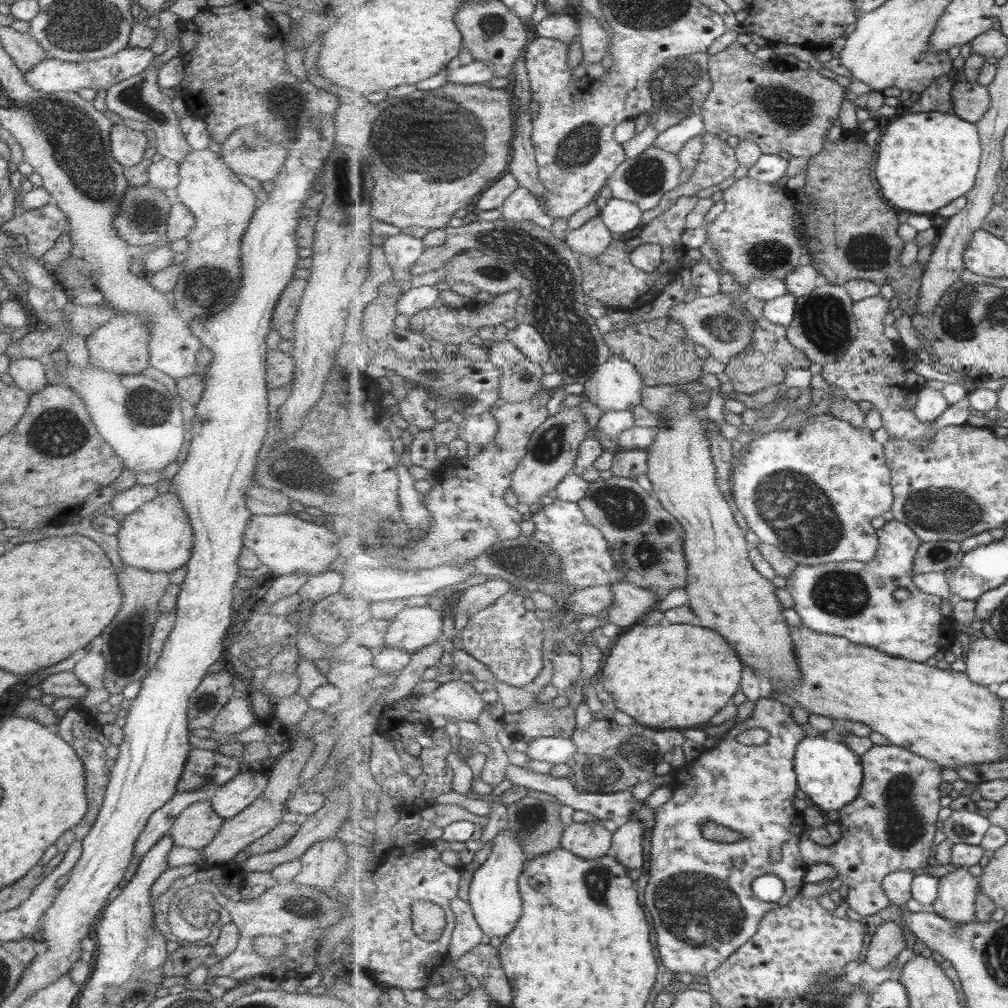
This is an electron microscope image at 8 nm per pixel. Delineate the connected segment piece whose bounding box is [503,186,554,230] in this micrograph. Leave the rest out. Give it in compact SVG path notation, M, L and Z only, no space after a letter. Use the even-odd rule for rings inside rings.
M522 186L505 202L503 210L503 218L516 223L535 223L548 230L554 226L540 199Z

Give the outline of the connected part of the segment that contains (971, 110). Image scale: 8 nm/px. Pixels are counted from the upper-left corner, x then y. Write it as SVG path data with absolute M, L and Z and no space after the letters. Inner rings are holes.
M958 82L954 88L954 112L968 122L979 124L990 108L992 108L992 93L987 86L979 82Z

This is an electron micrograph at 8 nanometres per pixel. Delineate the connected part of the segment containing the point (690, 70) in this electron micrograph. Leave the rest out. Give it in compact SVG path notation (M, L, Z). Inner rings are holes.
M730 30L721 36L716 43L710 47L708 53L692 53L691 55L674 60L672 64L668 64L668 74L662 81L663 84L663 100L660 107L656 108L654 118L657 120L655 127L659 134L666 132L673 126L679 126L686 118L698 114L704 108L712 89L714 82L712 74L710 74L710 61L715 54L728 50L734 43L738 42L740 33Z

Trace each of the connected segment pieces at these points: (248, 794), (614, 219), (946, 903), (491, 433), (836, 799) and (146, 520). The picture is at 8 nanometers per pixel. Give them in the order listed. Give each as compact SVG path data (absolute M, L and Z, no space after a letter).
M245 770L218 787L210 798L213 809L223 819L229 819L250 806L266 790L268 772Z
M614 197L608 201L602 218L613 234L628 234L642 229L644 214L645 211L635 202Z
M960 867L940 877L939 900L933 904L935 912L958 924L978 921L977 900L981 892L978 885L981 885L981 877L974 876L970 868Z
M492 411L484 415L464 418L461 424L460 438L466 442L486 445L494 442L500 434L500 423Z
M822 736L808 737L799 746L796 771L799 773L799 785L808 796L808 801L825 813L841 811L844 806L852 804L860 796L865 780L863 756L851 750L846 743L828 740Z
M168 492L142 504L120 523L119 555L124 564L148 572L174 572L190 559L194 546L194 532L180 500Z

